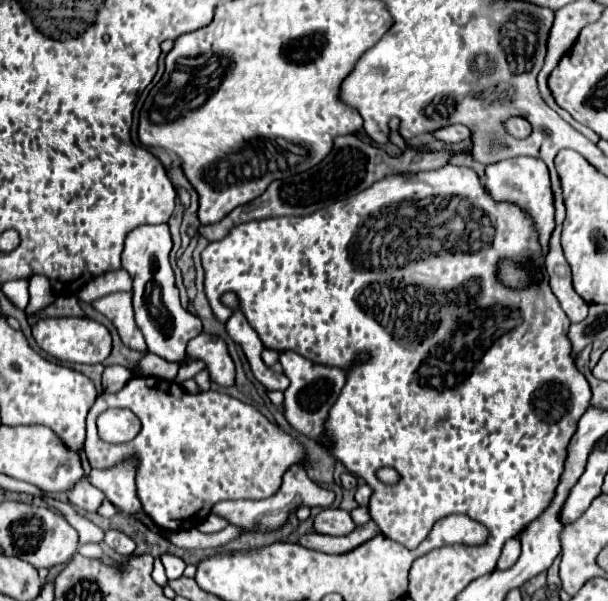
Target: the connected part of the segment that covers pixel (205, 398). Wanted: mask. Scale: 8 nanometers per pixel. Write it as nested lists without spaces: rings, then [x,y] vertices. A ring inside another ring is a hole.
[[[150,376],[132,378],[120,392],[104,392],[96,398],[94,406],[88,412],[88,432],[84,450],[92,468],[108,468],[126,456],[138,454],[140,466],[136,472],[136,496],[144,512],[156,522],[156,526],[172,532],[182,528],[190,530],[194,528],[194,524],[204,522],[212,506],[220,500],[264,500],[274,496],[282,484],[284,472],[294,464],[306,462],[306,450],[300,440],[294,440],[292,434],[270,422],[254,406],[244,404],[232,398],[230,394],[214,390],[190,394],[182,390],[182,386],[176,382]],[[108,408],[128,408],[138,416],[142,428],[134,440],[122,444],[110,444],[100,440],[96,432],[96,418]]]

